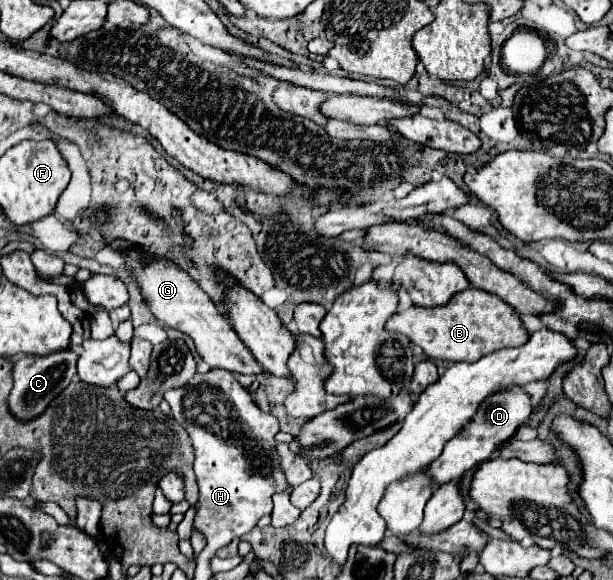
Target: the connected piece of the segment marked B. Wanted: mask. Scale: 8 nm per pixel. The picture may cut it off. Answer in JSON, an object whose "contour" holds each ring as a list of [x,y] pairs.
{"contour":[[[468,288],[440,308],[412,306],[406,312],[396,312],[388,320],[386,328],[406,334],[412,344],[420,344],[424,348],[428,358],[446,362],[476,362],[488,352],[504,346],[520,346],[530,338],[530,332],[508,302],[480,288]]]}

